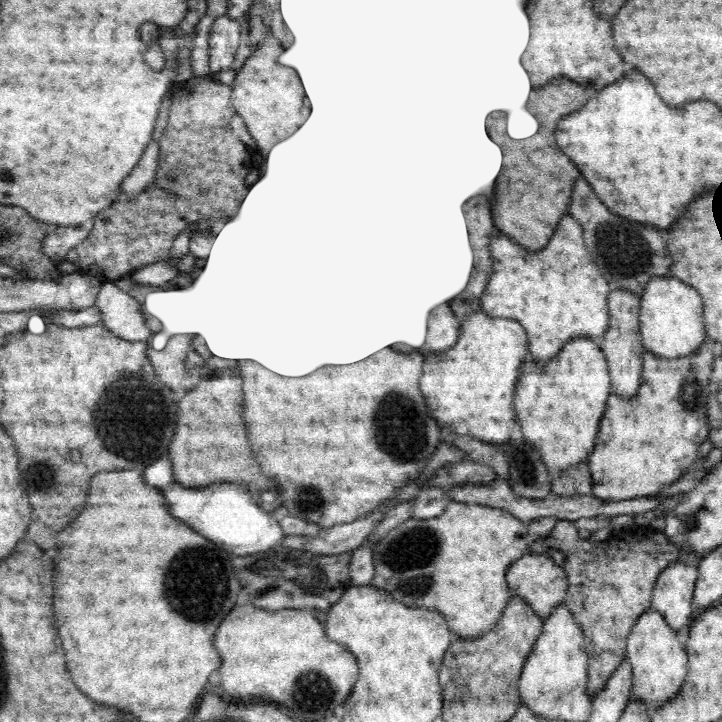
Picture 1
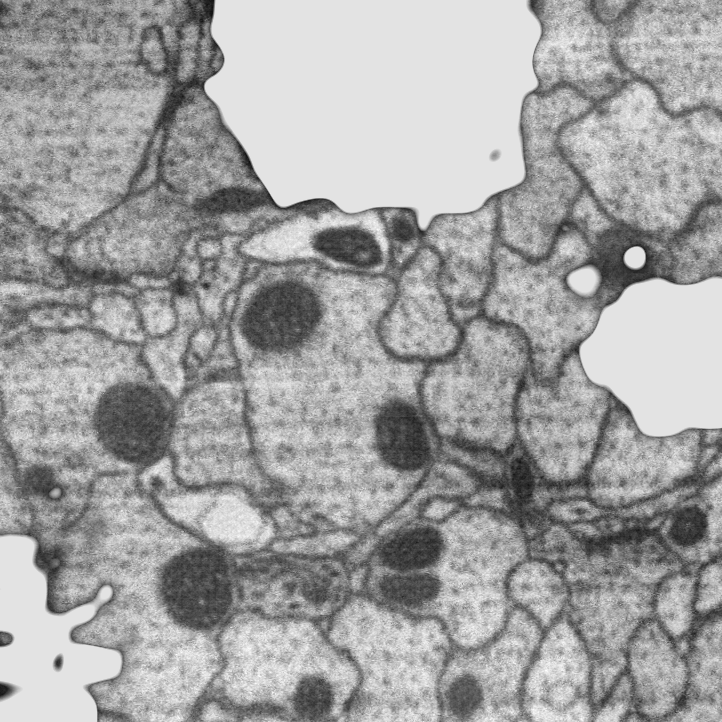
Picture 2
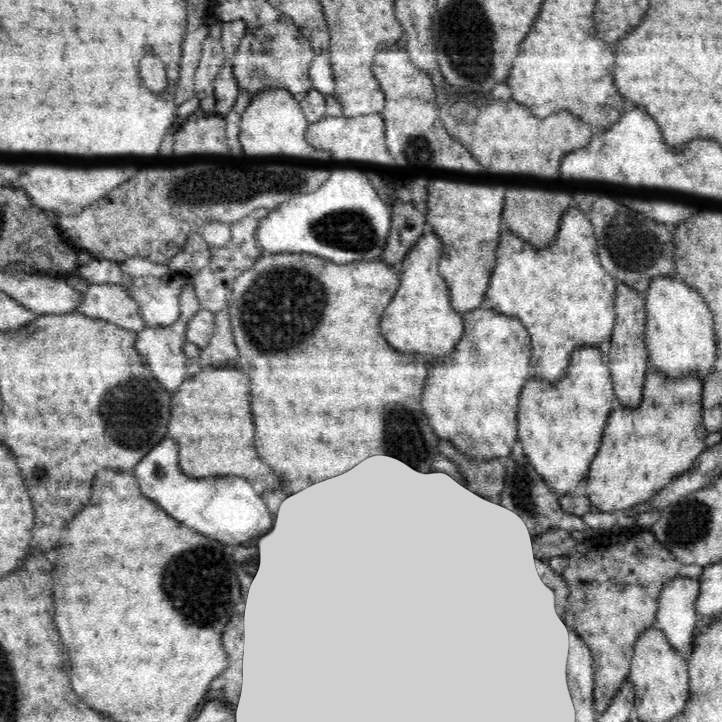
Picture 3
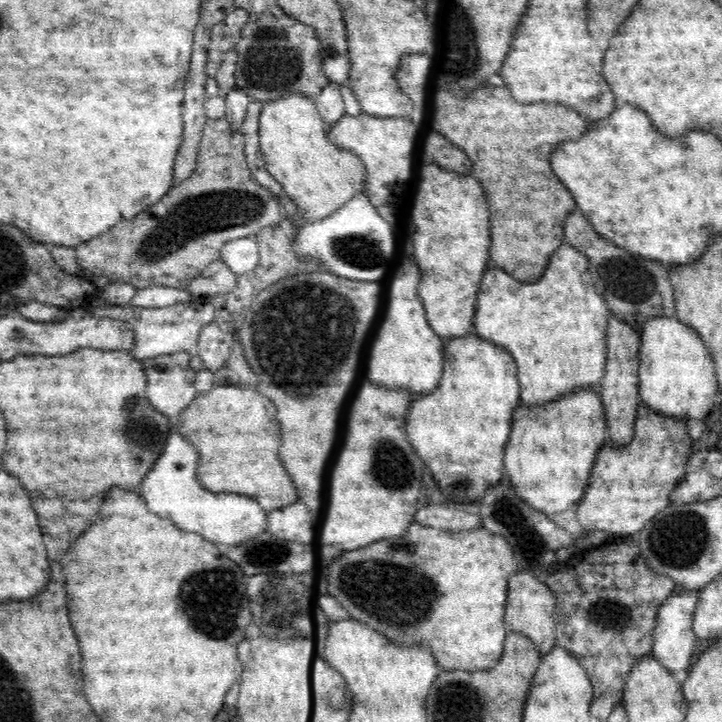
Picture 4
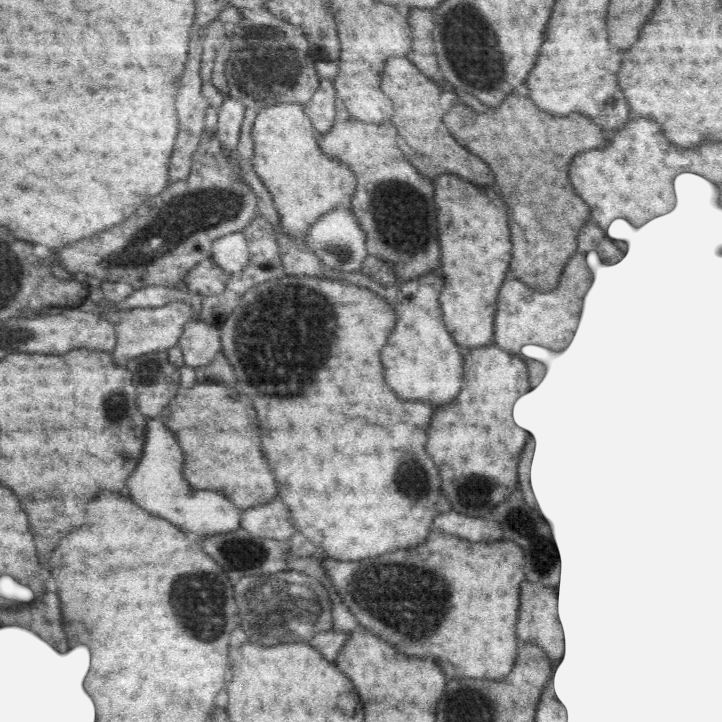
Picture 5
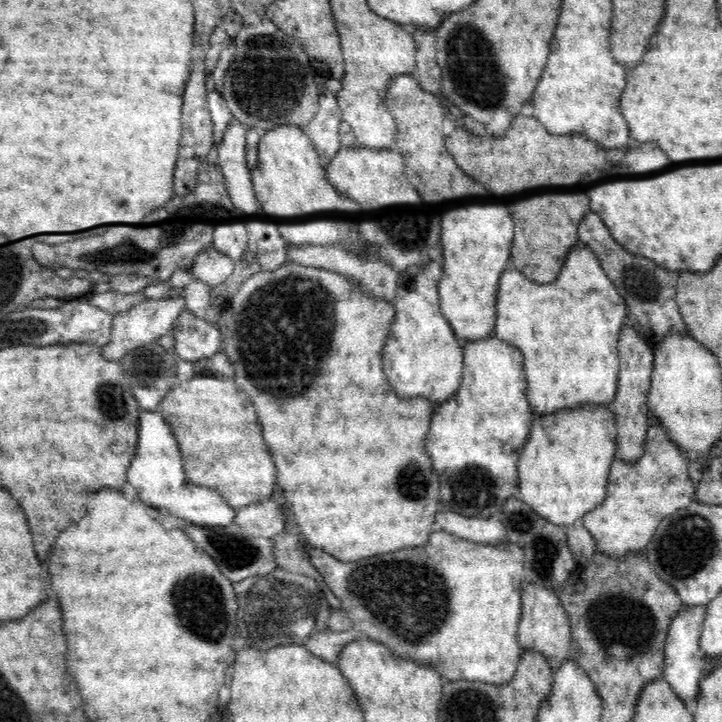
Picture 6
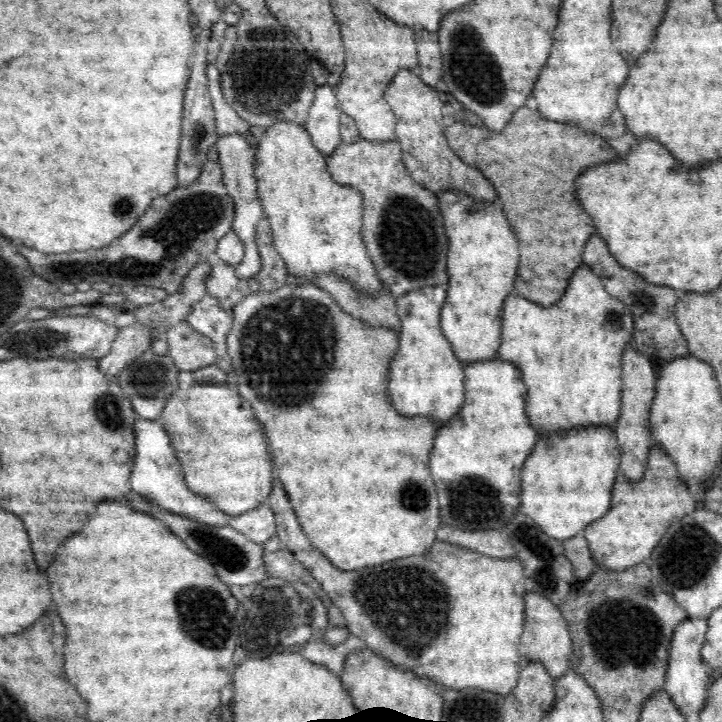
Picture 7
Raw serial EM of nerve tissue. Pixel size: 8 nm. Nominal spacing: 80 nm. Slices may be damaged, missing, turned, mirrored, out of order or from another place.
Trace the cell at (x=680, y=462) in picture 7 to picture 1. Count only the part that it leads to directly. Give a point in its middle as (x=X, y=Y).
(x=673, y=325)

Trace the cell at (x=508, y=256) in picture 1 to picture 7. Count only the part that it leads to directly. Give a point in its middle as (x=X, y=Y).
(x=570, y=352)

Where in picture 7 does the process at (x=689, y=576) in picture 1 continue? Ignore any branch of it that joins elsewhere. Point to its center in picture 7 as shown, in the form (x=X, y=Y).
(x=686, y=683)

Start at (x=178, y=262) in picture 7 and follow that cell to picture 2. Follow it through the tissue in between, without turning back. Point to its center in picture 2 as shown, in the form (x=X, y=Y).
(x=201, y=159)

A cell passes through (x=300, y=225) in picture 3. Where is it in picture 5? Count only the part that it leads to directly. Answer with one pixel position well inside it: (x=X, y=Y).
(x=337, y=240)

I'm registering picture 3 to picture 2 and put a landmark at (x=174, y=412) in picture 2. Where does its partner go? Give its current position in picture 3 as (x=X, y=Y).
(x=175, y=400)

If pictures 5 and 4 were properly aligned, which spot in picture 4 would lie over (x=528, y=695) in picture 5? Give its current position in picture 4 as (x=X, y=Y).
(x=519, y=693)

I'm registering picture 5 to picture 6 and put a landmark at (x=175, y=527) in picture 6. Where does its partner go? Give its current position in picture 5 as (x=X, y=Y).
(x=176, y=531)

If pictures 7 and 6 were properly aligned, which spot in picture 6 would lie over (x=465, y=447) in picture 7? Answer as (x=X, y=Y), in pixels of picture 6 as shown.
(x=464, y=437)

